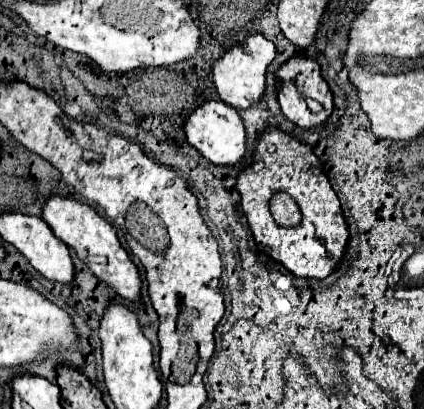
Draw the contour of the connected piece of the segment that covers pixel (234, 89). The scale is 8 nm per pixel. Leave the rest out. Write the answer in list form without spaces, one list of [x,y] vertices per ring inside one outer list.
[[[249,35],[241,45],[231,47],[229,51],[221,53],[217,61],[211,65],[213,85],[221,101],[229,103],[235,109],[247,109],[251,103],[259,103],[265,91],[265,69],[275,59],[277,51],[273,41],[265,39],[263,35]]]

